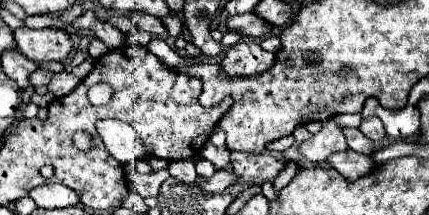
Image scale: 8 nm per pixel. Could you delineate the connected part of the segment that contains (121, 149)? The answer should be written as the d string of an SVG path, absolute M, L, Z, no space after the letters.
M101 119L97 121L97 133L103 139L107 151L119 163L137 161L147 155L145 145L141 143L135 129L119 119Z

